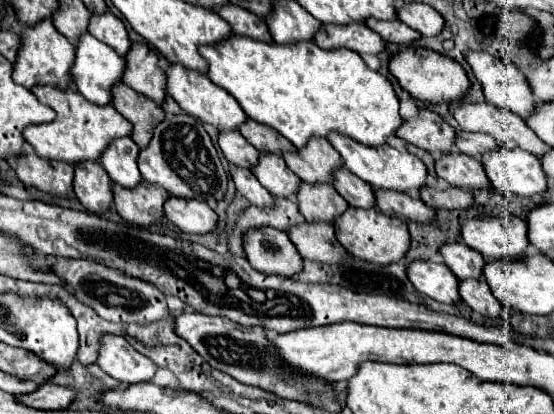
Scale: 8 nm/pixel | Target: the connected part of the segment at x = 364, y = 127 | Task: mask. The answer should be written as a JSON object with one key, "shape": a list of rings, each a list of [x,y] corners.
{"shape":[[[235,34],[231,40],[223,40],[221,44],[201,46],[199,52],[207,60],[209,80],[221,86],[223,90],[231,92],[231,96],[237,98],[239,106],[245,110],[245,114],[251,120],[277,130],[295,148],[305,148],[309,138],[313,136],[327,138],[331,132],[349,136],[369,148],[379,148],[385,146],[387,140],[395,136],[403,124],[403,118],[397,112],[399,98],[391,82],[379,72],[373,72],[363,62],[363,58],[353,50],[339,48],[329,52],[329,50],[321,50],[315,42],[279,46],[279,44],[265,44]]]}

